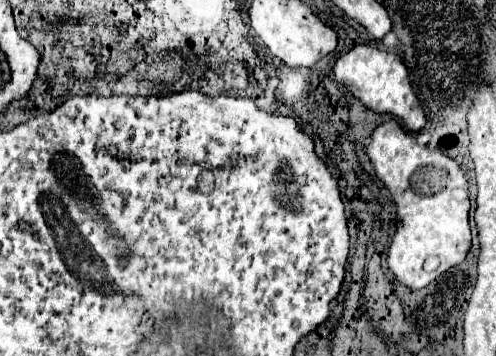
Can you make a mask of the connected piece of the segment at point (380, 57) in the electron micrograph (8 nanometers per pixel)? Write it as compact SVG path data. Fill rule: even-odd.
M354 46L350 52L342 54L336 64L334 64L334 76L338 82L342 82L364 106L372 108L374 112L380 114L392 114L402 122L406 130L418 132L426 124L426 114L424 108L418 100L418 96L412 90L408 68L404 62L390 52L384 52L376 46Z

